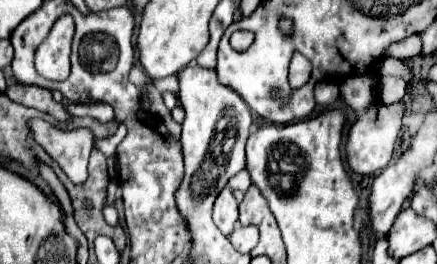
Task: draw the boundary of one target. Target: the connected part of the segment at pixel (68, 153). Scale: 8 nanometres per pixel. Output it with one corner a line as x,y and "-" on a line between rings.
31,122
35,140
51,154
71,182
81,184
87,174
87,160
93,144
89,130
59,130
47,122

